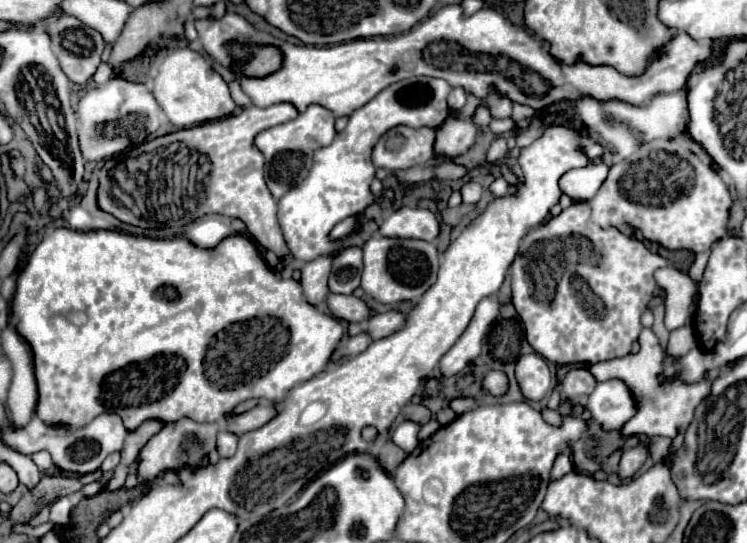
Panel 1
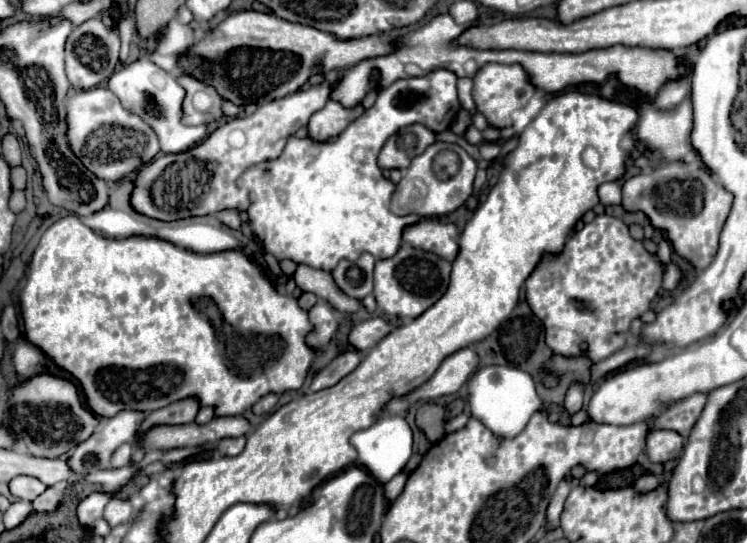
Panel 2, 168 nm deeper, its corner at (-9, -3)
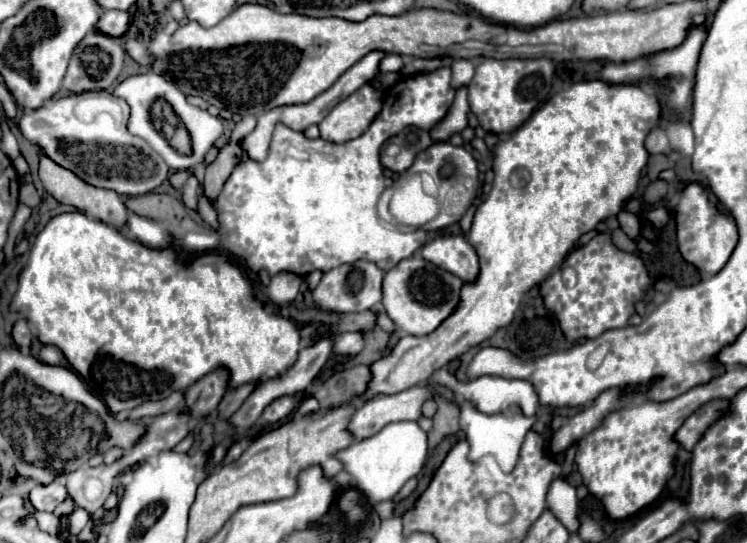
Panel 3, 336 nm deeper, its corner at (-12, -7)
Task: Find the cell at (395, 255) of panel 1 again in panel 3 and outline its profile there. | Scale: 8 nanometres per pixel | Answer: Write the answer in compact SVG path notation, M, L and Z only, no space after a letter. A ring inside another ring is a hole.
M412 255L400 261L394 269L384 273L382 279L382 305L396 329L408 335L428 335L456 309L460 299L460 277L432 265L420 255Z

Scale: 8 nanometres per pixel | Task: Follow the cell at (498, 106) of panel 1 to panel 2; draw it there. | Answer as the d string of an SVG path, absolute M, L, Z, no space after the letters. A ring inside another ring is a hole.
M489 63L483 65L475 77L473 77L473 101L479 113L485 115L491 127L503 129L513 125L513 111L523 109L529 99L535 93L535 85L529 81L529 75L521 65L499 65L499 63Z

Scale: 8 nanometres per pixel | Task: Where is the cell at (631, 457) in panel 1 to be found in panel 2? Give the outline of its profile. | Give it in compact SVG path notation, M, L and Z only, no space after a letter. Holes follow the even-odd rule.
M659 429L659 431L649 433L645 451L653 463L667 463L671 459L681 457L683 445L685 445L685 437L681 437L679 433Z

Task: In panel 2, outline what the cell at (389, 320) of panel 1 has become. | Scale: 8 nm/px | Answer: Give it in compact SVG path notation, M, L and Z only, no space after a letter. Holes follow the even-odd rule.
M371 317L367 321L361 321L357 325L351 327L349 331L349 343L355 349L361 351L369 351L371 347L375 347L387 333L391 331L391 325L387 321L383 321L381 317Z

